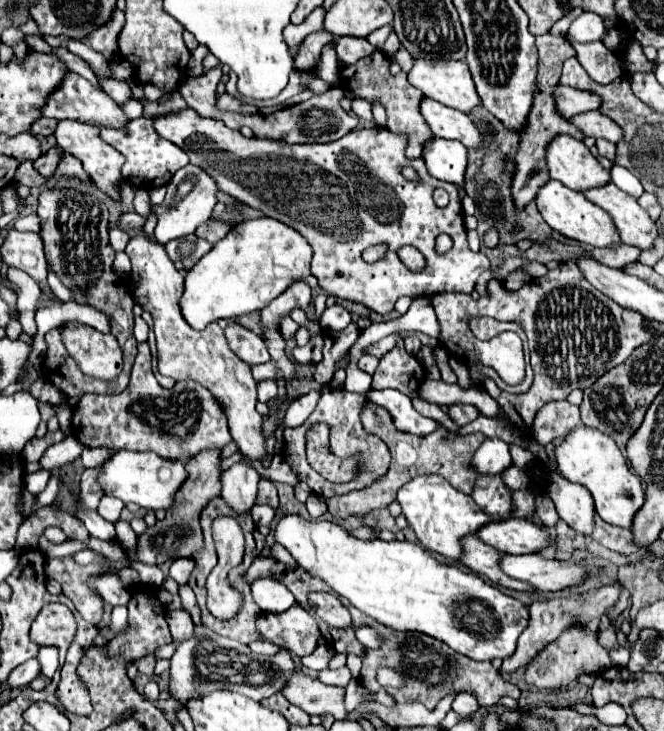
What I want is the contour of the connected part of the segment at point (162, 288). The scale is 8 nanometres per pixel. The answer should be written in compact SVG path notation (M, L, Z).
M135 236L129 240L125 254L129 254L133 270L131 280L135 282L133 300L153 316L155 322L155 338L157 338L157 354L159 354L159 372L163 376L171 376L175 380L195 380L205 386L215 400L221 404L233 440L239 446L241 454L249 458L265 458L265 438L261 434L263 418L255 410L257 404L257 382L251 376L251 368L235 356L223 336L223 328L217 322L211 322L205 330L193 330L179 308L179 300L183 294L183 274L175 270L169 260L165 248L161 244L151 242L147 236Z

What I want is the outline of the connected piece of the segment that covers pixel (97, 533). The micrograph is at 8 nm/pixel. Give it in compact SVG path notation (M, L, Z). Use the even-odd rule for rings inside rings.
M75 506L75 514L85 524L85 528L89 530L89 534L93 538L99 538L99 540L113 540L115 538L115 524L103 520L98 512L81 512Z

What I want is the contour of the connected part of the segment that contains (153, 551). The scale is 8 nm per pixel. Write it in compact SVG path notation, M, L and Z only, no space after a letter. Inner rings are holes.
M203 450L201 454L193 456L187 464L187 478L181 484L181 490L175 494L173 506L167 510L167 516L153 526L149 526L141 536L139 536L139 550L135 556L129 556L131 562L145 562L145 564L165 564L173 562L177 558L189 558L203 546L203 532L199 524L199 514L201 508L209 504L209 500L217 498L221 492L219 484L219 450Z

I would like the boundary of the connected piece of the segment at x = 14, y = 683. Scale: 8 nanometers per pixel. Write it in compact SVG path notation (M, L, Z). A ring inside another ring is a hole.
M31 658L27 660L25 664L13 668L9 672L9 678L7 678L7 686L9 688L21 688L21 686L27 686L35 676L39 674L39 662L37 658Z

